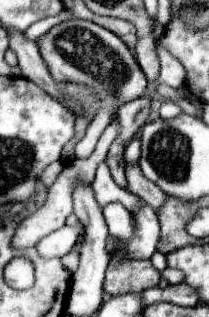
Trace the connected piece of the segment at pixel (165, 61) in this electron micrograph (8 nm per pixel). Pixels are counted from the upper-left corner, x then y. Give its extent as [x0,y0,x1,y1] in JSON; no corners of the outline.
[156,27,184,87]

